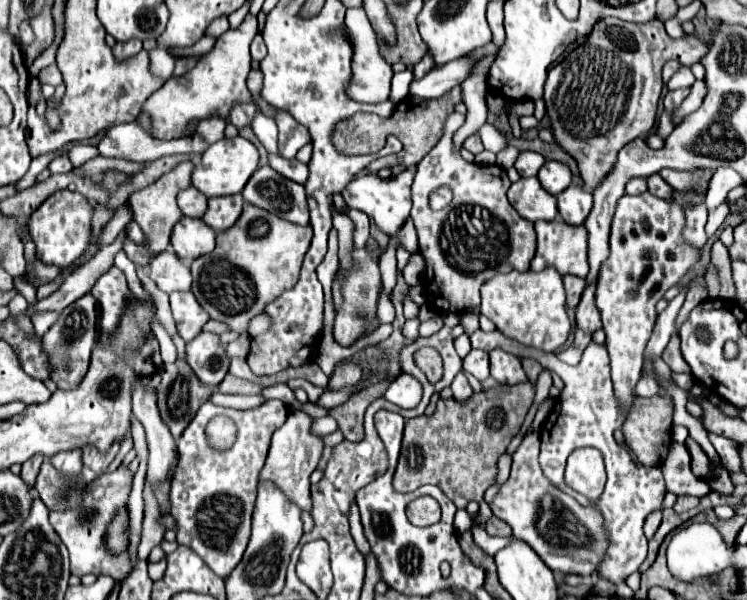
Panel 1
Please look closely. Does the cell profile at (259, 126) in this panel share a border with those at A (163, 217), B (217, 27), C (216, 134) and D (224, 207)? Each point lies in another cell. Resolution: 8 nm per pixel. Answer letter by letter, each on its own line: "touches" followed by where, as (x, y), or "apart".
A: apart
B: apart
C: apart
D: apart

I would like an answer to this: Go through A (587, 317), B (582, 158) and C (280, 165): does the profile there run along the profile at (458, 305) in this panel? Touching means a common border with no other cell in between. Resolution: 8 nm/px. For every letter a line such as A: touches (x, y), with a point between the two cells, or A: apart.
A: apart
B: apart
C: apart

